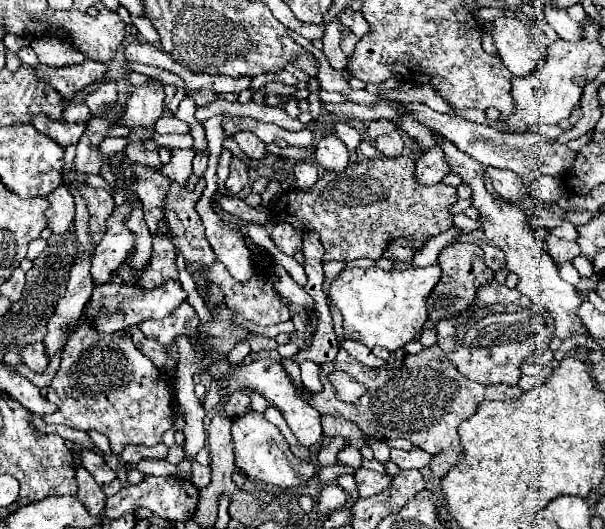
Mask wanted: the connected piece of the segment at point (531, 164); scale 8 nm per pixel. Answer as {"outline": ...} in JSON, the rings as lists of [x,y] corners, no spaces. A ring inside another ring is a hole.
{"outline":[[[401,102],[401,108],[415,122],[435,130],[443,138],[451,140],[461,152],[465,152],[471,158],[479,160],[479,164],[483,164],[483,167],[511,170],[515,174],[519,174],[521,180],[527,182],[527,184],[535,182],[543,174],[563,176],[565,172],[571,170],[571,164],[573,164],[575,156],[577,156],[577,152],[567,148],[567,144],[559,144],[557,140],[549,140],[549,138],[545,138],[541,134],[505,134],[505,132],[499,132],[497,128],[491,128],[491,126],[485,126],[485,124],[469,122],[469,120],[463,120],[459,116],[453,116],[453,114],[435,112],[429,106],[417,104],[417,102],[409,102],[409,104]],[[491,152],[495,152],[495,154],[491,154]]]}

